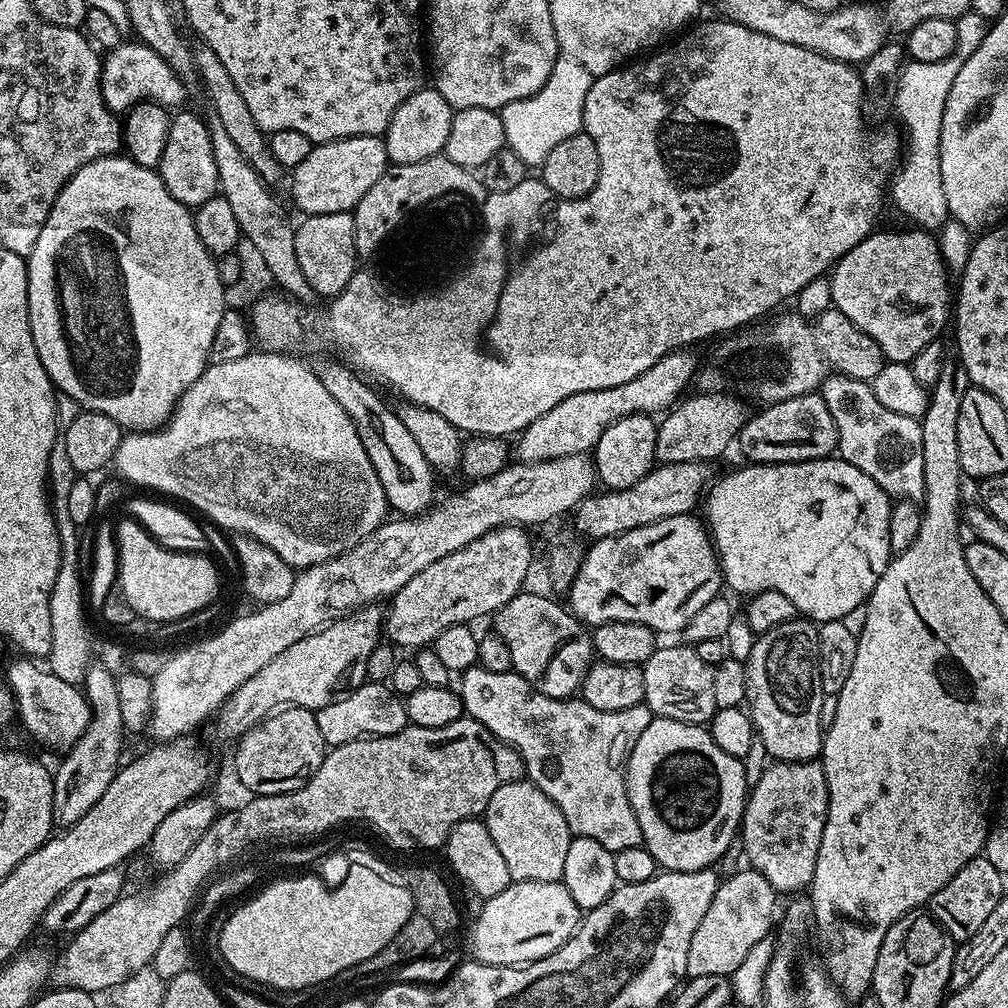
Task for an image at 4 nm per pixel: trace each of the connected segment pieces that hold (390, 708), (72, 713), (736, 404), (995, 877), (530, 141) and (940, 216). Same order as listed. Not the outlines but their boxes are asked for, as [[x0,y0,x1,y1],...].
[[315,682,409,746],[6,658,92,750],[656,392,750,463],[932,856,1006,941],[499,58,593,164],[890,12,989,230]]

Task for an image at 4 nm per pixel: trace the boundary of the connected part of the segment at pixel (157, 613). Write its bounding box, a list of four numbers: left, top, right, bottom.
[115,518,220,622]

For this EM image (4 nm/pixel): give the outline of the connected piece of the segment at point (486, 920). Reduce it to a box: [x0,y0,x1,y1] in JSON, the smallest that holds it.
[471,880,582,968]

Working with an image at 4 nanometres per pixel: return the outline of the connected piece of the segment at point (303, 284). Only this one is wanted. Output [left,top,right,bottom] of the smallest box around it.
[204,105,319,306]

